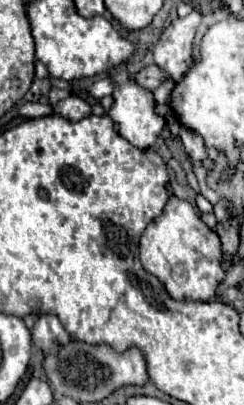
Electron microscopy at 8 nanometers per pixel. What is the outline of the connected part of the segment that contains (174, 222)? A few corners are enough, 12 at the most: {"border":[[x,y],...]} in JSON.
{"border":[[170,197],[140,241],[174,299],[210,301],[220,237]]}

